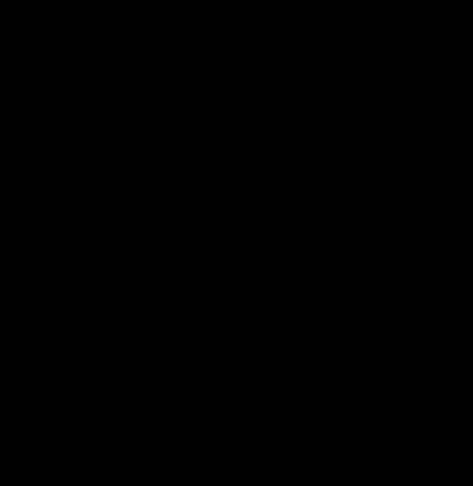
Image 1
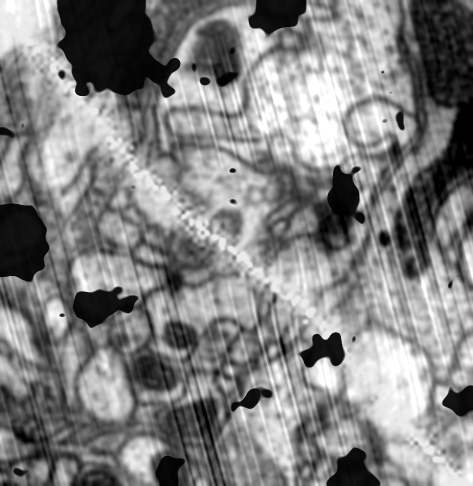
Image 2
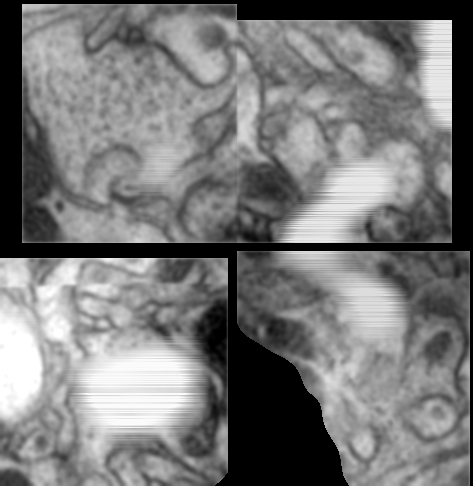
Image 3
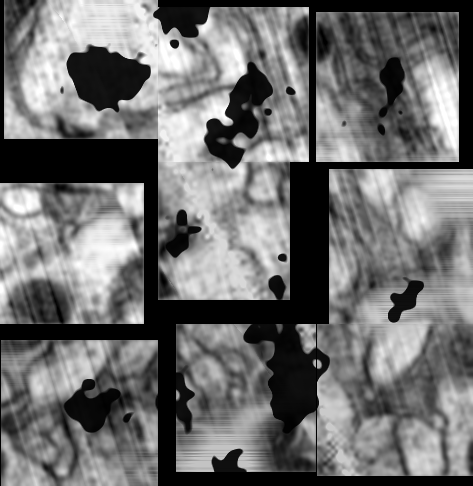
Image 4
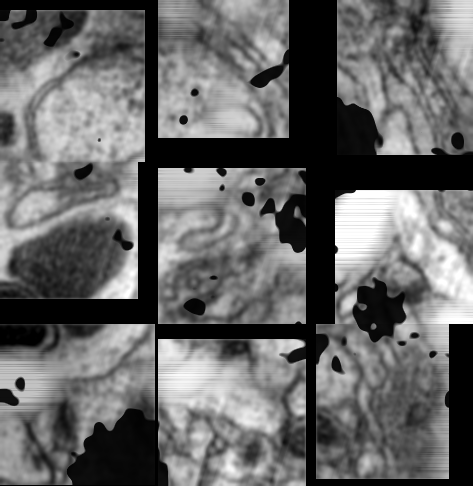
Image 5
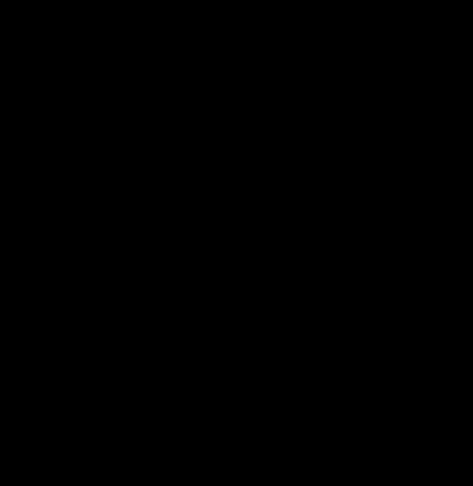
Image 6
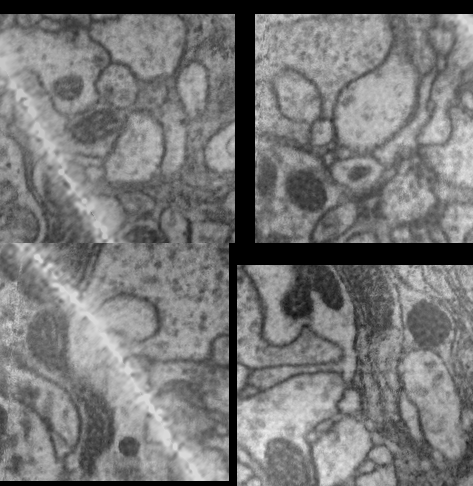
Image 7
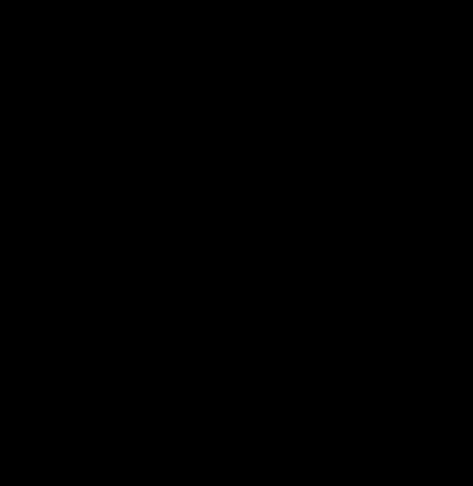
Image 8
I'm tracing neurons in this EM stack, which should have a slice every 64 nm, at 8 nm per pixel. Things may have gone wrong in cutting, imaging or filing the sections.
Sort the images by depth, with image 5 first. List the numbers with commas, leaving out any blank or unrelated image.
5, 4, 3, 7, 2

